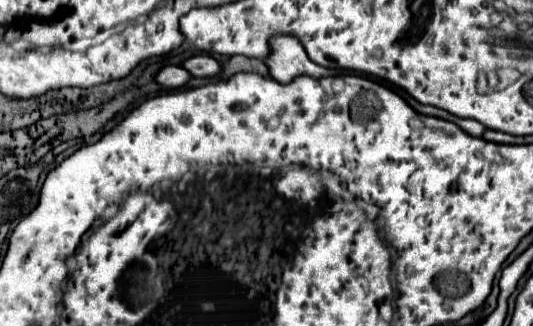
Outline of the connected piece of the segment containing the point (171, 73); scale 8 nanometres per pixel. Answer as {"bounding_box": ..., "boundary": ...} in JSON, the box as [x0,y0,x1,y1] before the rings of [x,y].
{"bounding_box":[154,65,190,89],"boundary":[[[174,65],[162,67],[162,69],[156,73],[156,77],[154,77],[154,81],[160,83],[162,87],[166,87],[166,89],[178,89],[178,87],[182,87],[188,79],[190,79],[188,71],[182,69],[182,67],[174,67]]]}

